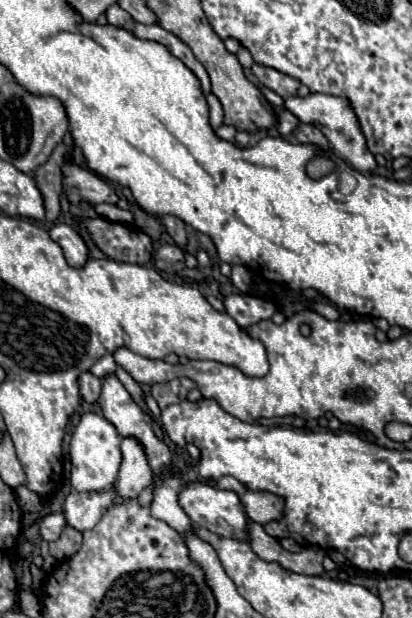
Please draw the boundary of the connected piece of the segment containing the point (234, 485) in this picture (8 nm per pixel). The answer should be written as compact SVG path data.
M222 477L222 479L218 479L218 489L230 489L230 491L236 491L238 495L244 495L246 491L248 491L248 487L246 485L242 485L238 479L234 479L234 477Z

